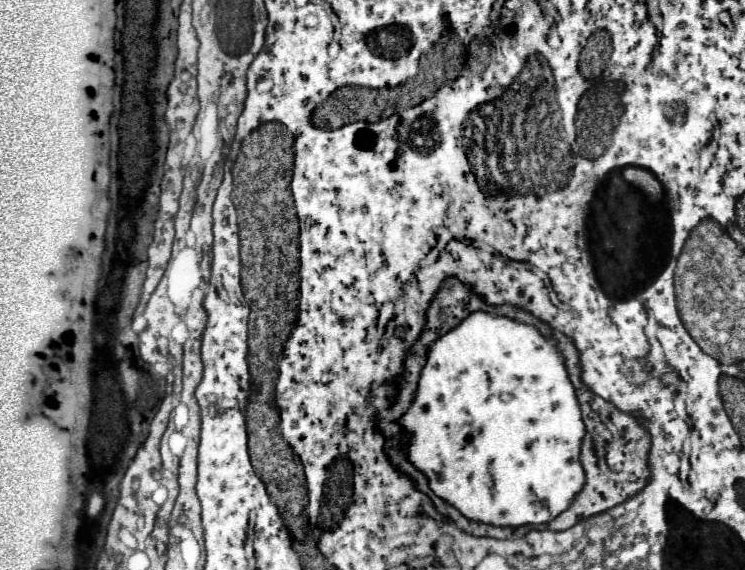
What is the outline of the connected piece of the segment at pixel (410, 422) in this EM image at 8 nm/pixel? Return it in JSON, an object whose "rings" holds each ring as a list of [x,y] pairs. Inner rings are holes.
{"rings":[[[477,311],[477,313],[471,313],[459,327],[455,327],[447,335],[439,337],[427,353],[427,365],[421,373],[415,401],[413,401],[411,409],[399,419],[399,423],[403,429],[407,429],[413,435],[409,449],[407,449],[409,461],[429,477],[431,489],[441,499],[451,503],[467,519],[473,519],[473,521],[499,525],[499,527],[547,523],[569,507],[569,503],[581,491],[581,487],[585,483],[585,473],[579,463],[579,447],[581,447],[581,439],[585,435],[585,425],[581,421],[581,411],[579,411],[579,403],[575,397],[575,389],[567,377],[561,353],[559,353],[555,341],[545,339],[535,327],[511,321],[507,317],[493,317],[493,315]]]}

